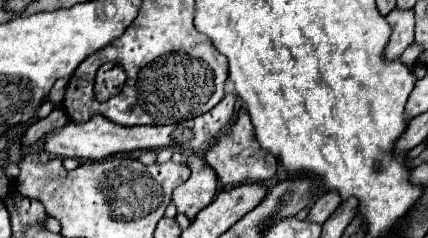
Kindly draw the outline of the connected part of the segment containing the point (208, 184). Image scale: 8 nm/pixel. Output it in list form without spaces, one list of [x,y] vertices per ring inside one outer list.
[[[194,154],[188,158],[188,166],[192,170],[192,176],[180,188],[176,188],[176,192],[172,194],[172,202],[176,204],[178,212],[194,220],[196,214],[206,208],[214,198],[216,174],[200,156]]]

